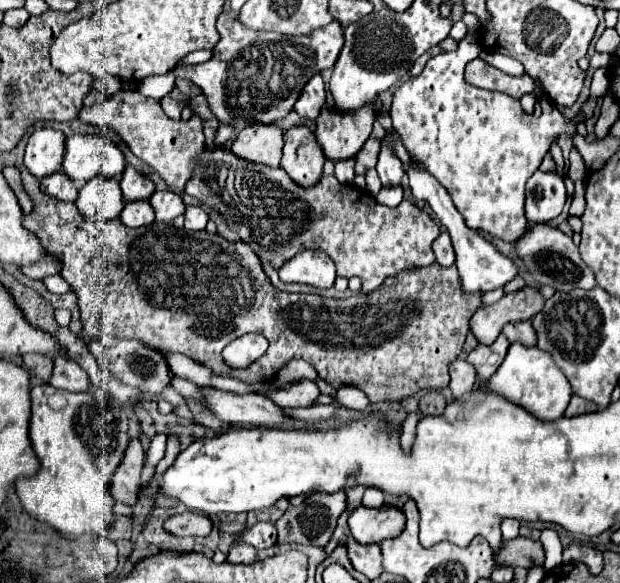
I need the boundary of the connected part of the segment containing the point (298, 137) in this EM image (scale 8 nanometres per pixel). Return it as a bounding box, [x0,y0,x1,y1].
[281,125,325,187]

